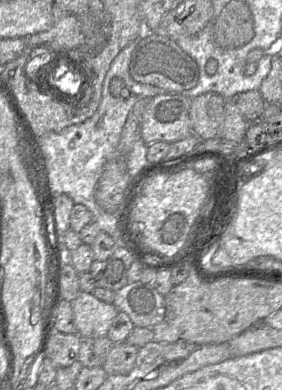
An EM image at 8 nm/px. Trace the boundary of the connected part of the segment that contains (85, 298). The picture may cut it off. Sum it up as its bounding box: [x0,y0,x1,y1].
[71,290,118,338]

